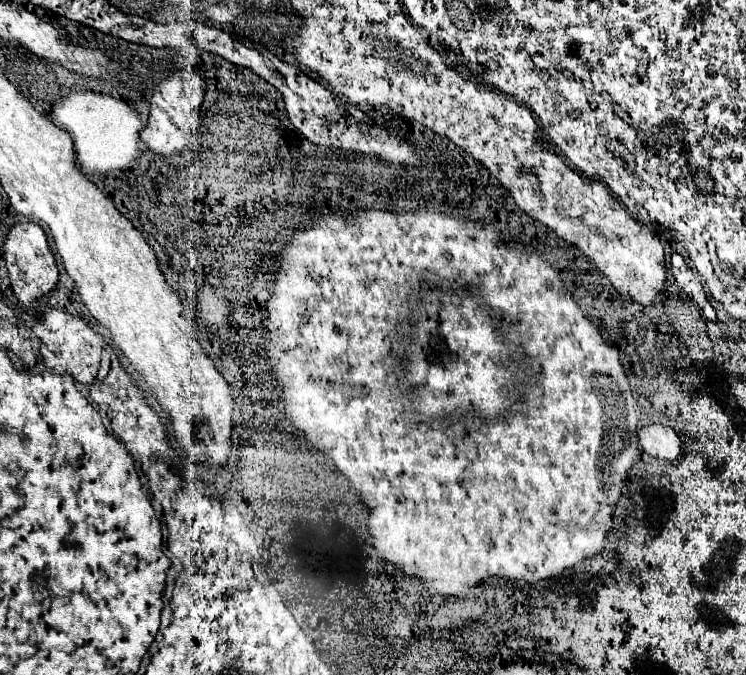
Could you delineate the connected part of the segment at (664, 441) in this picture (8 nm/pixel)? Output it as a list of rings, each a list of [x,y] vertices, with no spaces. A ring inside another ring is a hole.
[[[638,430],[640,448],[660,460],[674,460],[680,454],[680,438],[674,430]]]

